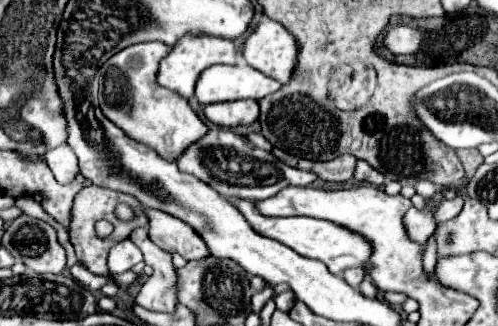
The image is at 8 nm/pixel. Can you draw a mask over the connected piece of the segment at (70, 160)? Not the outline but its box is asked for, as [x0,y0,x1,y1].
[46,144,80,184]

